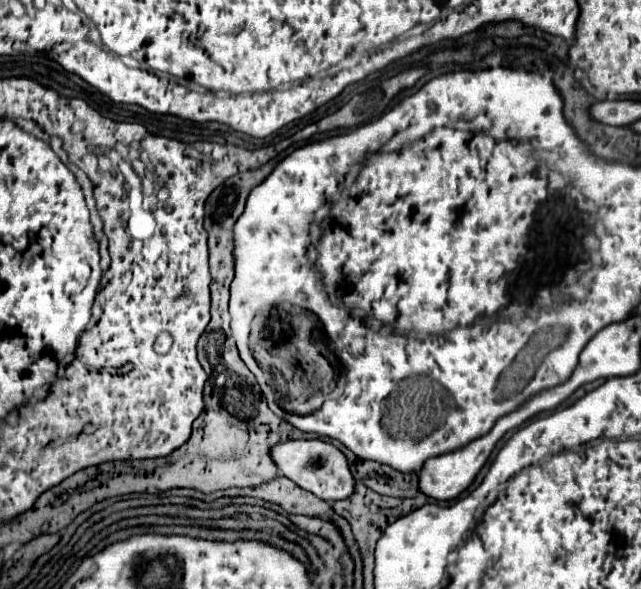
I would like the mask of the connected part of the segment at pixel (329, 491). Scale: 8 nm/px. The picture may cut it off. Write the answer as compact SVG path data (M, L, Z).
M309 439L309 441L283 441L269 449L269 455L273 463L277 465L279 473L293 483L297 483L301 489L311 491L323 501L337 501L347 499L353 491L353 475L349 471L345 455L331 443L325 443L321 439Z

